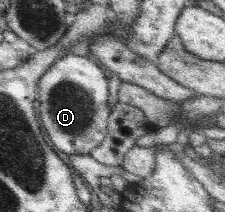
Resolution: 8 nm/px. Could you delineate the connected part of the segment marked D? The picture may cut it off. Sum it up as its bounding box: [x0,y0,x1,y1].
[38,55,111,157]

